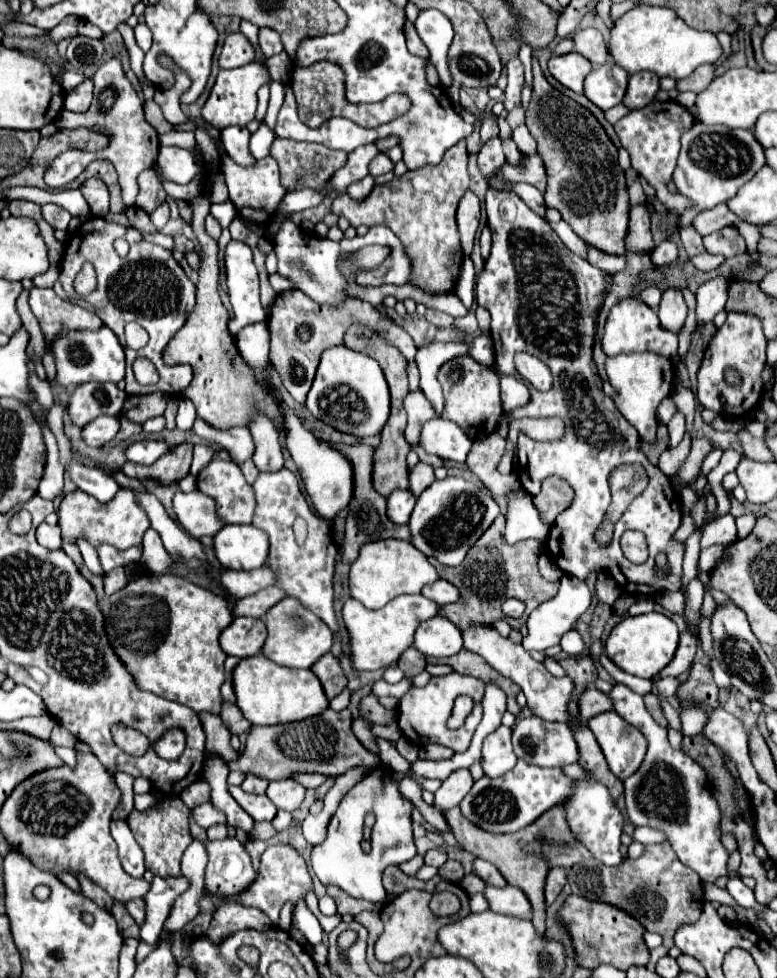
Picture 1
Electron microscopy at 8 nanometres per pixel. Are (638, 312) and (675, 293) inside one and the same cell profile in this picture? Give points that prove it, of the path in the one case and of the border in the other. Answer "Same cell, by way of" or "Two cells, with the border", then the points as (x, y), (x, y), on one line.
Two cells, with the border (656, 310), (658, 313), (658, 318), (660, 319), (660, 324), (664, 326), (665, 329), (671, 330), (673, 333), (676, 333), (678, 335)

